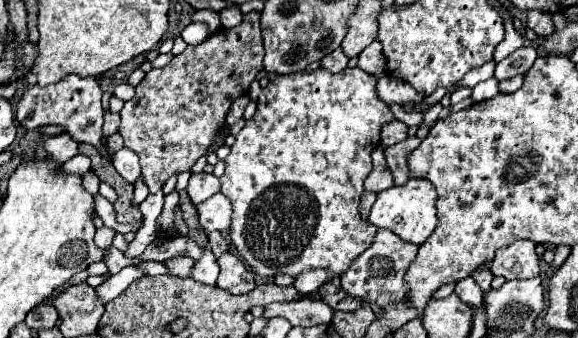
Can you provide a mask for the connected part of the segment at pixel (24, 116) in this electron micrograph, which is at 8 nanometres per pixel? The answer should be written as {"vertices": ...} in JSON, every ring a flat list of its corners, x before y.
{"vertices":[[69,74,63,80,49,84,49,86,31,86,19,100,17,104,17,120,23,128,27,130,35,130,39,126,61,126,73,140,77,142,87,142,93,146,99,146,103,150,107,150,105,146,105,138,101,132,103,126,103,106,101,106,101,86,99,80,89,76,89,78,81,78,77,74]]}

